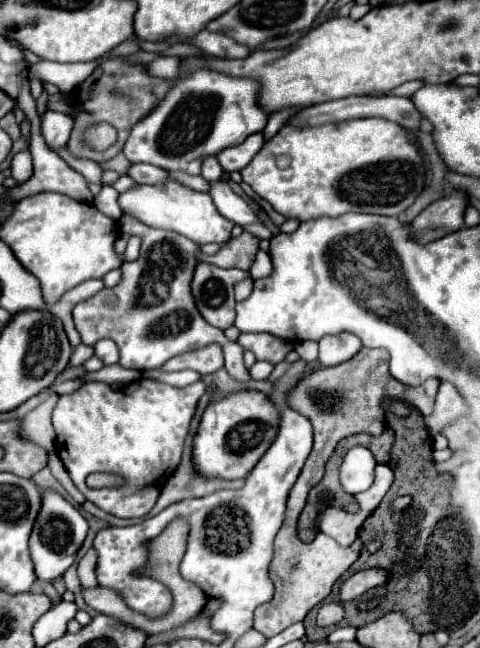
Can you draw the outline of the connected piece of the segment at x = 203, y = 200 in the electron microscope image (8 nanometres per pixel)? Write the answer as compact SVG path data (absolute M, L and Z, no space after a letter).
M140 184L132 192L120 194L120 206L124 212L136 216L140 222L154 226L154 228L164 228L178 232L194 242L202 244L222 244L228 240L228 218L224 218L218 208L214 206L212 198L204 192L194 192L188 190L182 184L164 184L164 186L146 186Z

